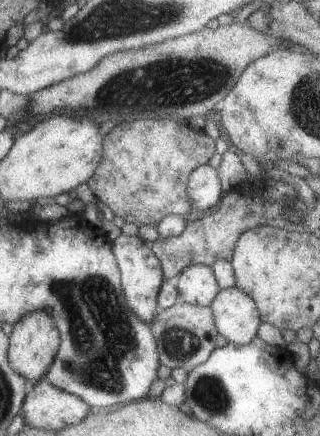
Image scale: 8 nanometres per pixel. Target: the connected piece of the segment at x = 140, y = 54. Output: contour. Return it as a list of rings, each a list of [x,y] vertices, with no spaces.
[[[245,20],[230,25],[219,25],[216,29],[200,29],[185,35],[169,38],[159,43],[139,49],[128,49],[101,58],[89,71],[75,74],[56,84],[28,94],[30,102],[25,111],[36,114],[78,115],[100,112],[106,114],[138,114],[156,112],[162,118],[175,118],[187,122],[192,116],[204,116],[215,109],[218,101],[236,84],[240,73],[257,58],[268,54],[272,49],[284,48],[282,40],[272,35],[254,30]]]

